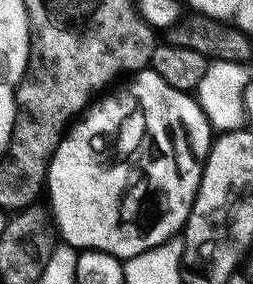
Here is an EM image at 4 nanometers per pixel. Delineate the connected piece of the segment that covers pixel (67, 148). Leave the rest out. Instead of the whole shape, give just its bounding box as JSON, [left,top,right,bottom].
[45,70,212,262]

